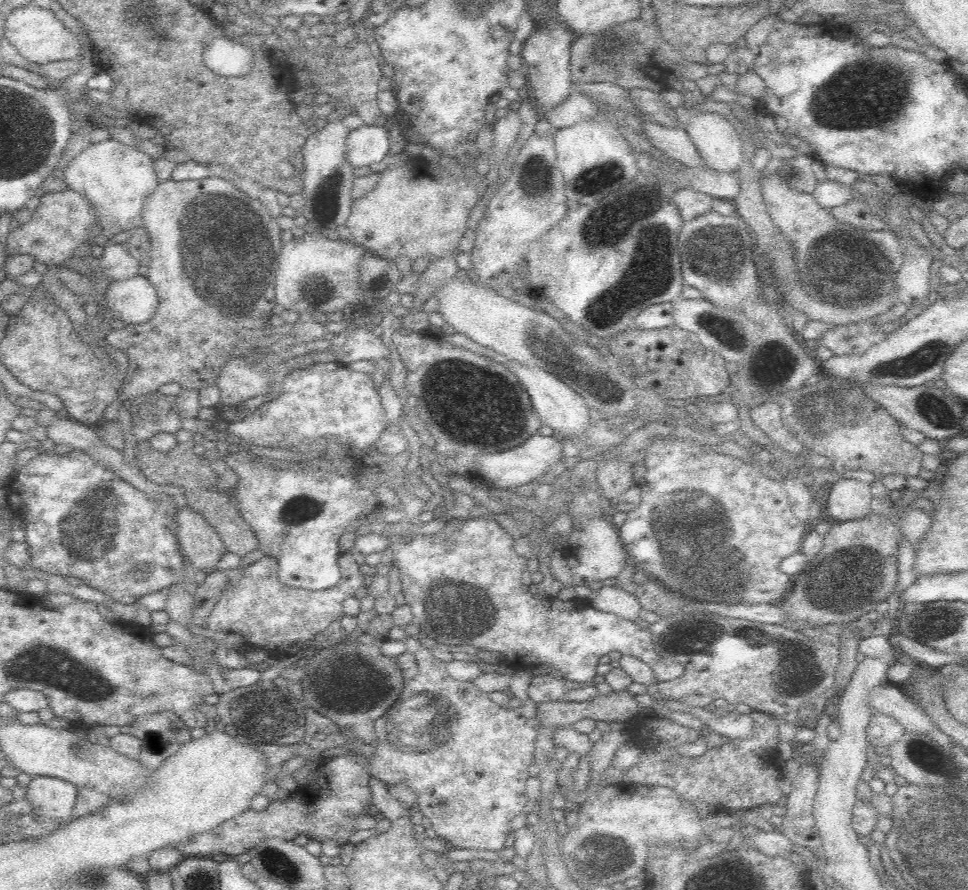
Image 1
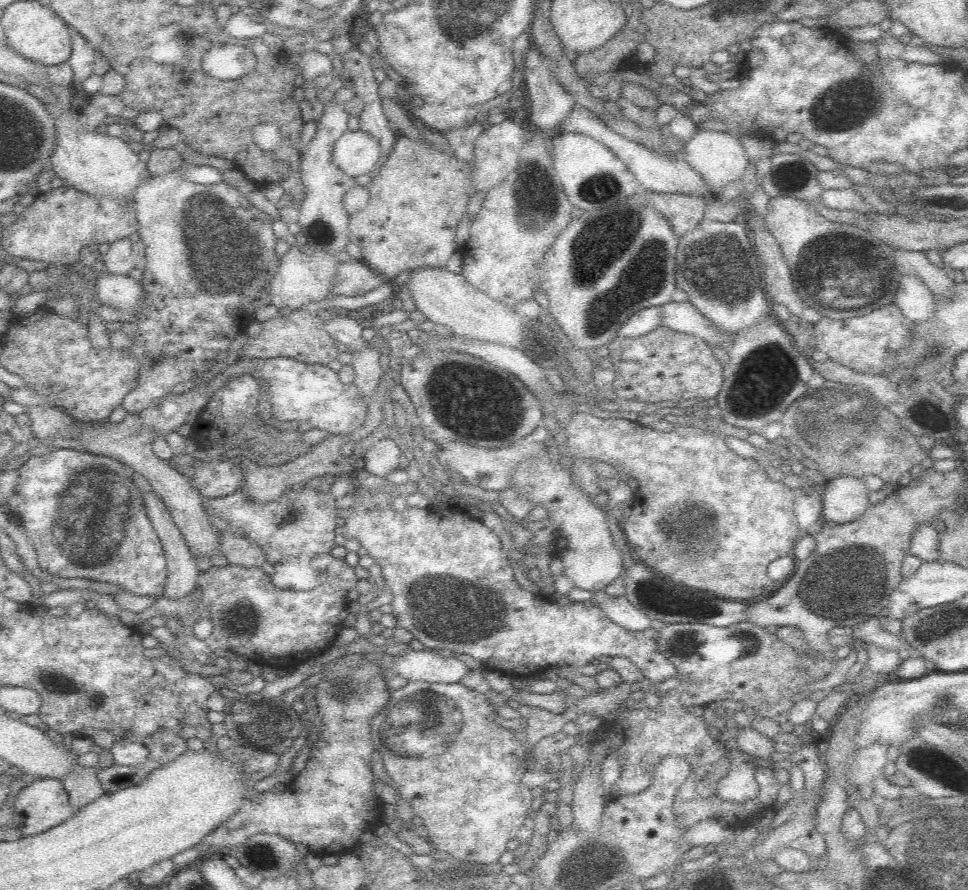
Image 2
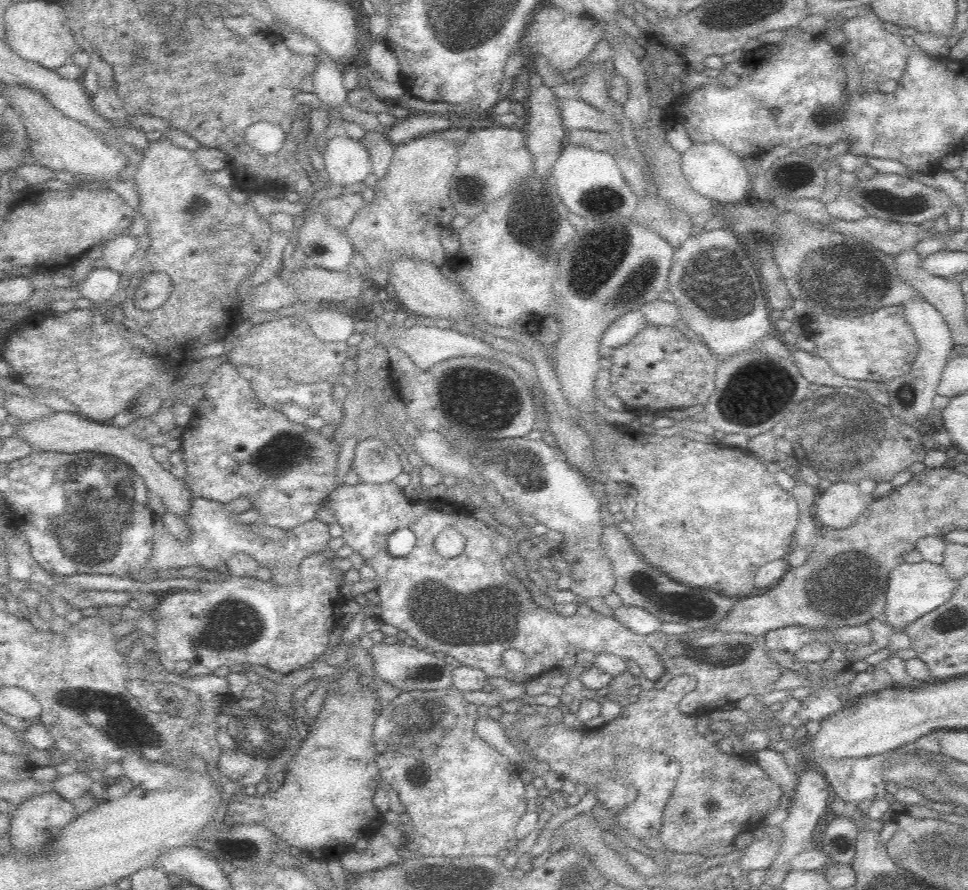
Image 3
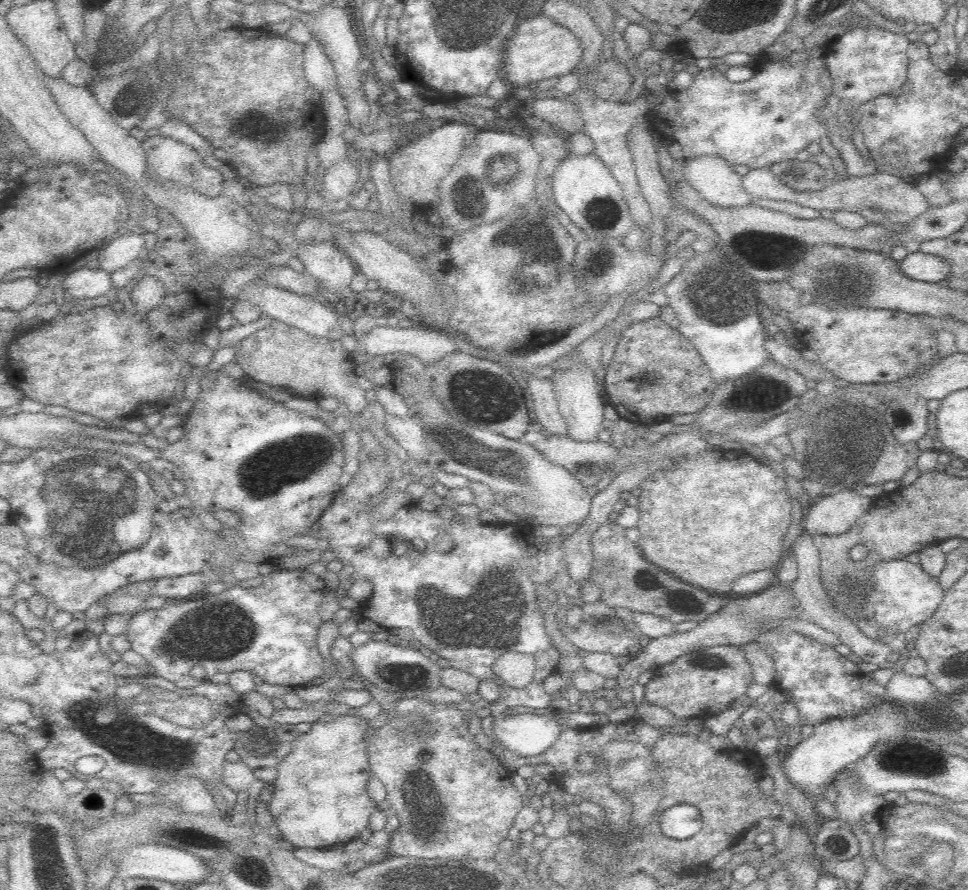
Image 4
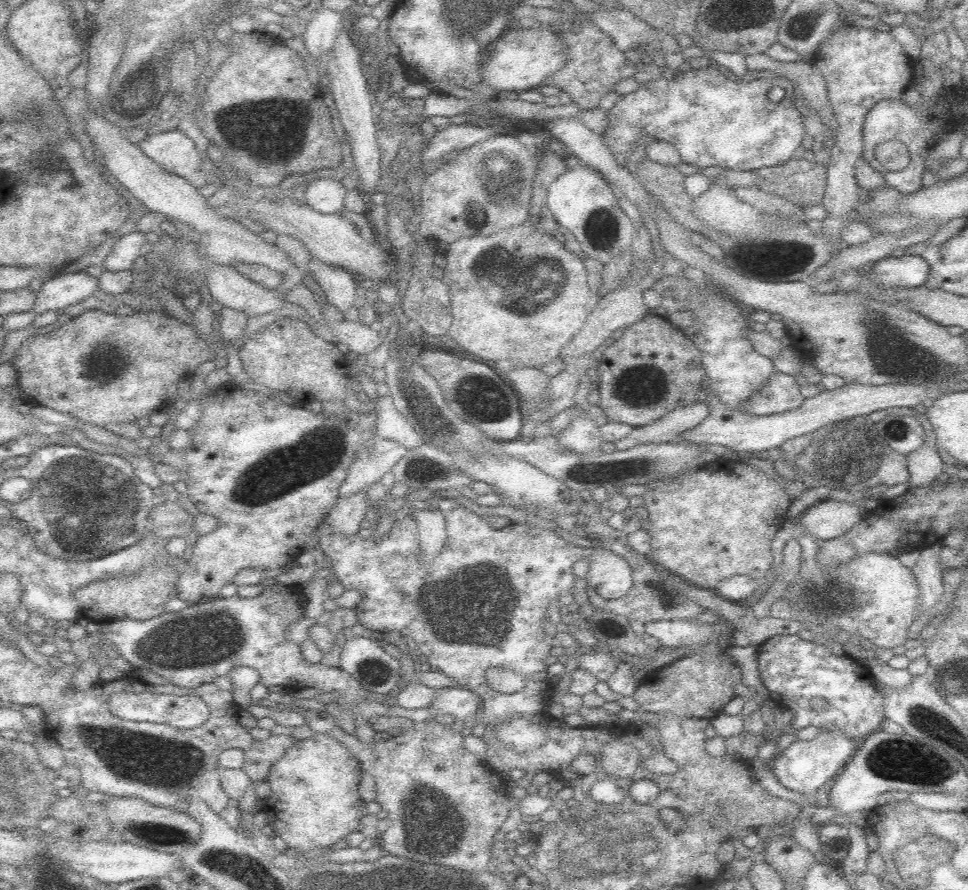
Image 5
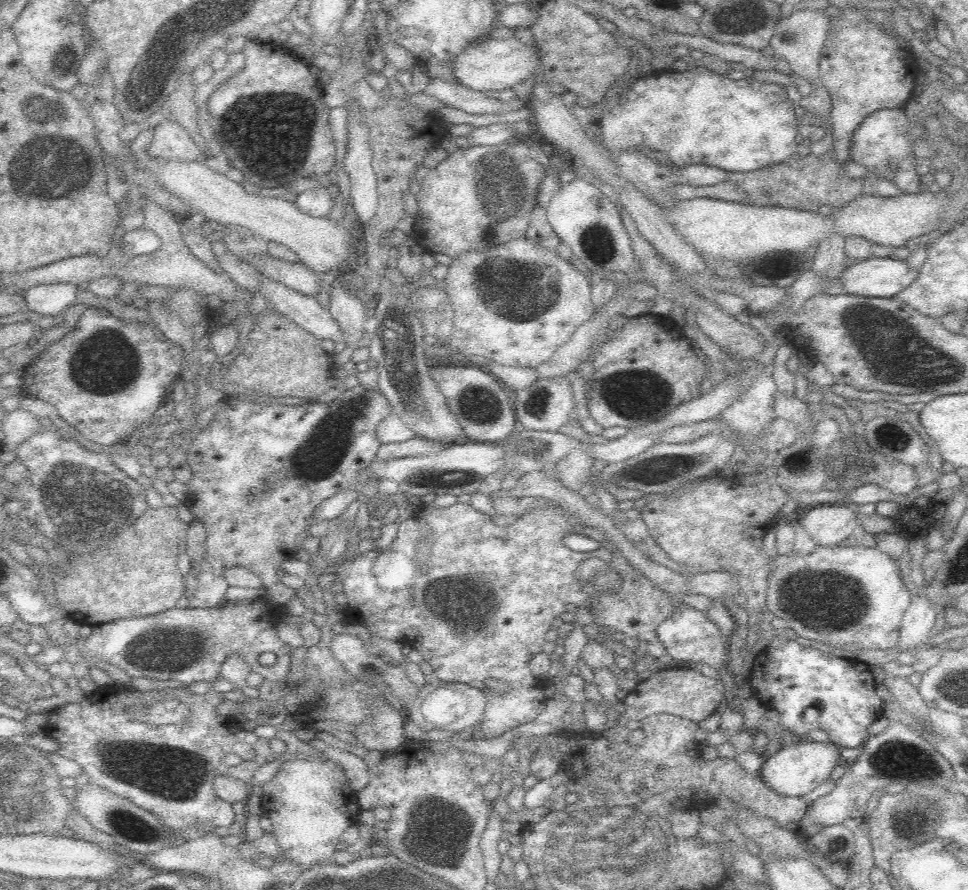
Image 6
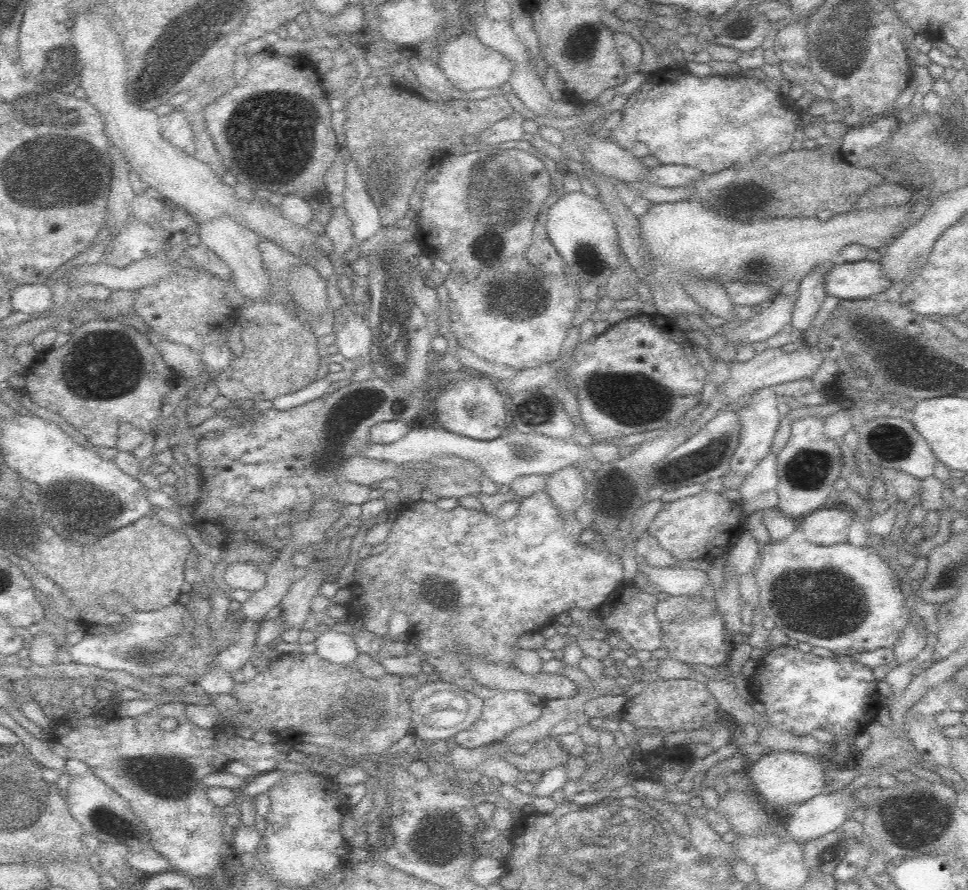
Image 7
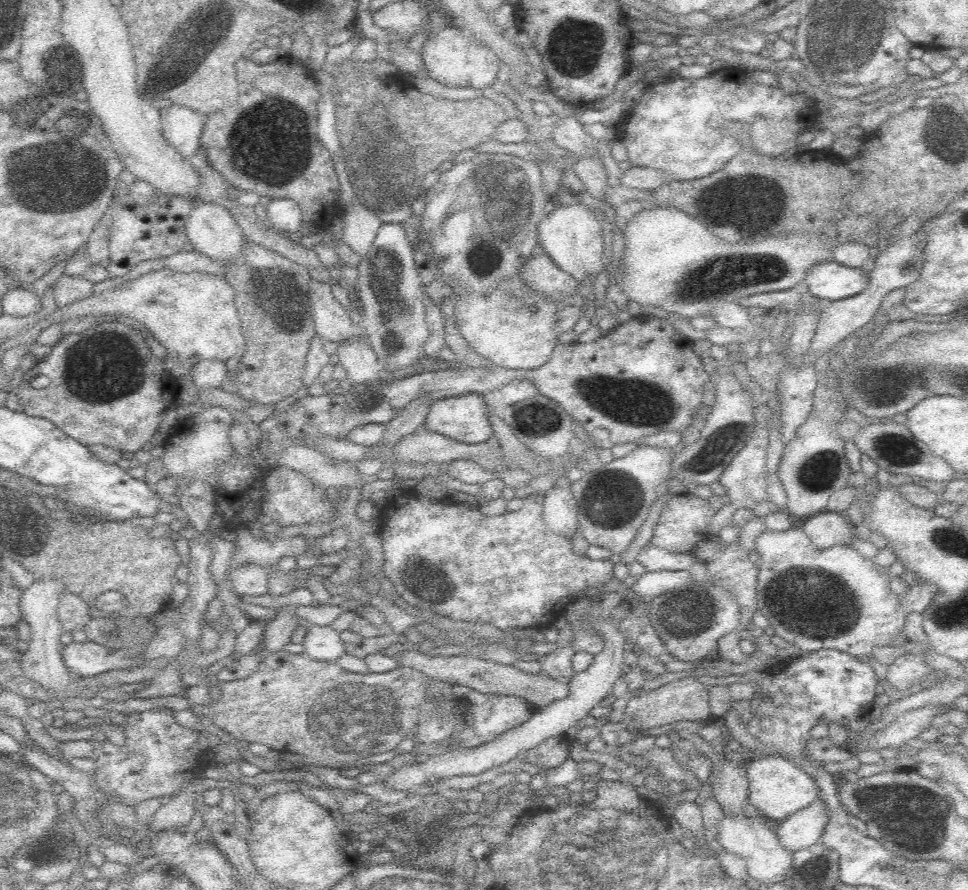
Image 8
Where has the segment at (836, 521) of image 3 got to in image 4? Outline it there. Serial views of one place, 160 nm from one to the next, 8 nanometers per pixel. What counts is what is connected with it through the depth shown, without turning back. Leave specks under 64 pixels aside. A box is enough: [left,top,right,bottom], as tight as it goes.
[800,490,872,536]

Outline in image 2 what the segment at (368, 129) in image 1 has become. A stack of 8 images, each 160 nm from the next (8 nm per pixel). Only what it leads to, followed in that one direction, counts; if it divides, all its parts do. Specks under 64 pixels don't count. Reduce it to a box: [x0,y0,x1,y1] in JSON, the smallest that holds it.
[332,130,380,179]

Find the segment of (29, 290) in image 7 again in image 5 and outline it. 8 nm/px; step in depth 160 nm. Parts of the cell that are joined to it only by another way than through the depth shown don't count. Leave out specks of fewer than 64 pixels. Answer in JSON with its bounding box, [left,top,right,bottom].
[33,271,99,315]

